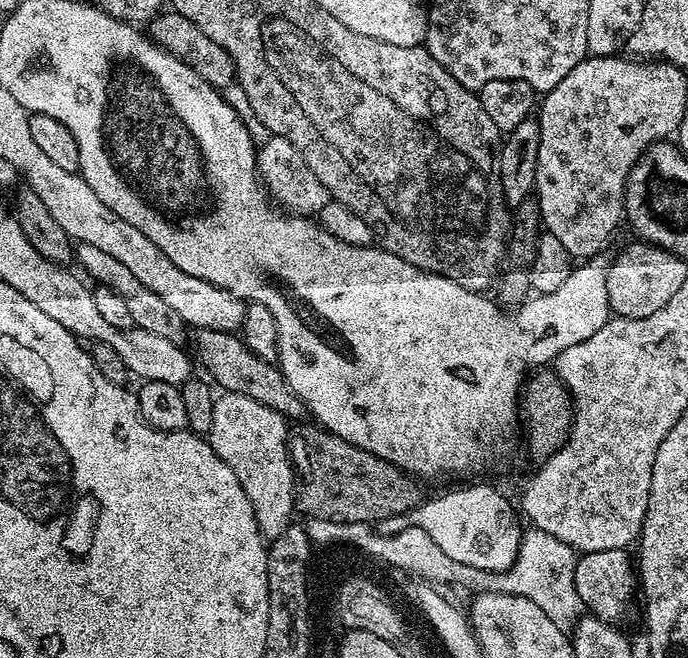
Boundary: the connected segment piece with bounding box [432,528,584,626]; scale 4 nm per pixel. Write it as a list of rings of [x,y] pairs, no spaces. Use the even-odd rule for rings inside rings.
[[[530,528],[521,535],[517,558],[505,571],[487,572],[452,560],[450,566],[432,581],[432,586],[443,594],[447,593],[446,602],[460,611],[469,607],[472,594],[510,593],[530,599],[545,611],[546,616],[555,624],[568,626],[568,623],[571,625],[579,619],[584,608],[574,580],[577,559],[575,549],[568,544],[554,538],[552,534],[546,534],[545,531]]]

